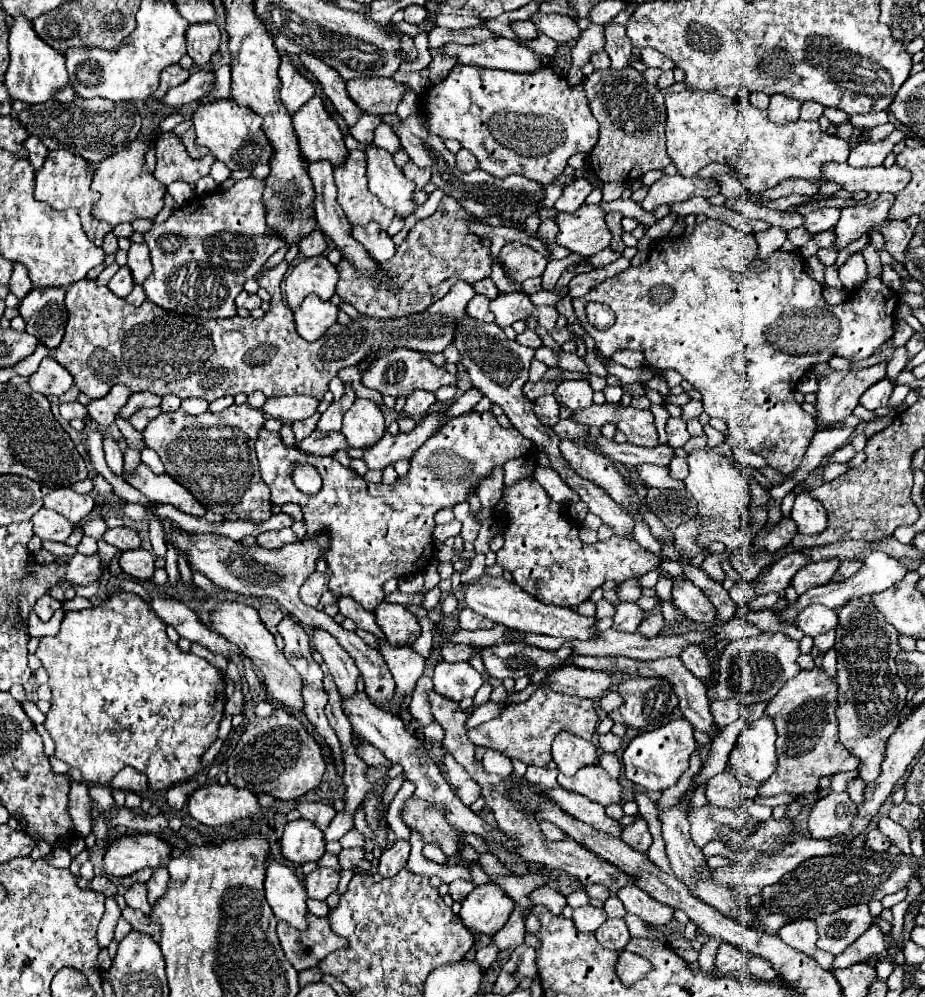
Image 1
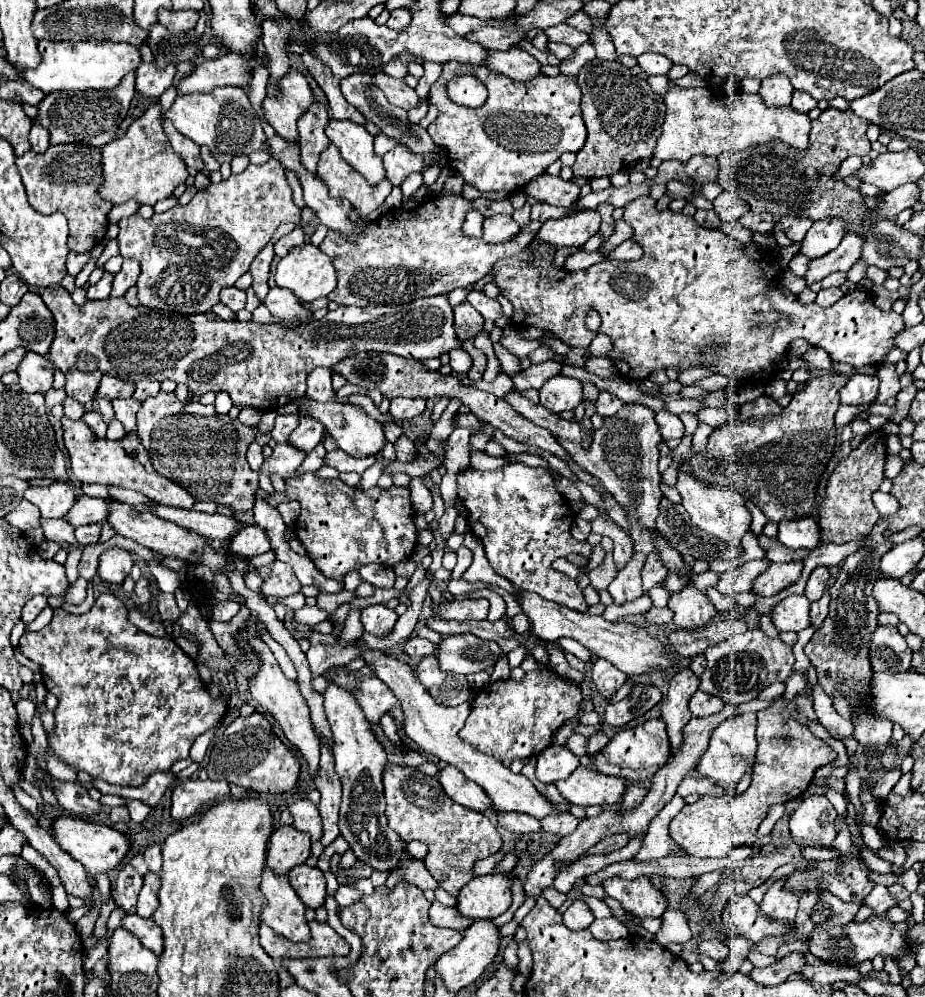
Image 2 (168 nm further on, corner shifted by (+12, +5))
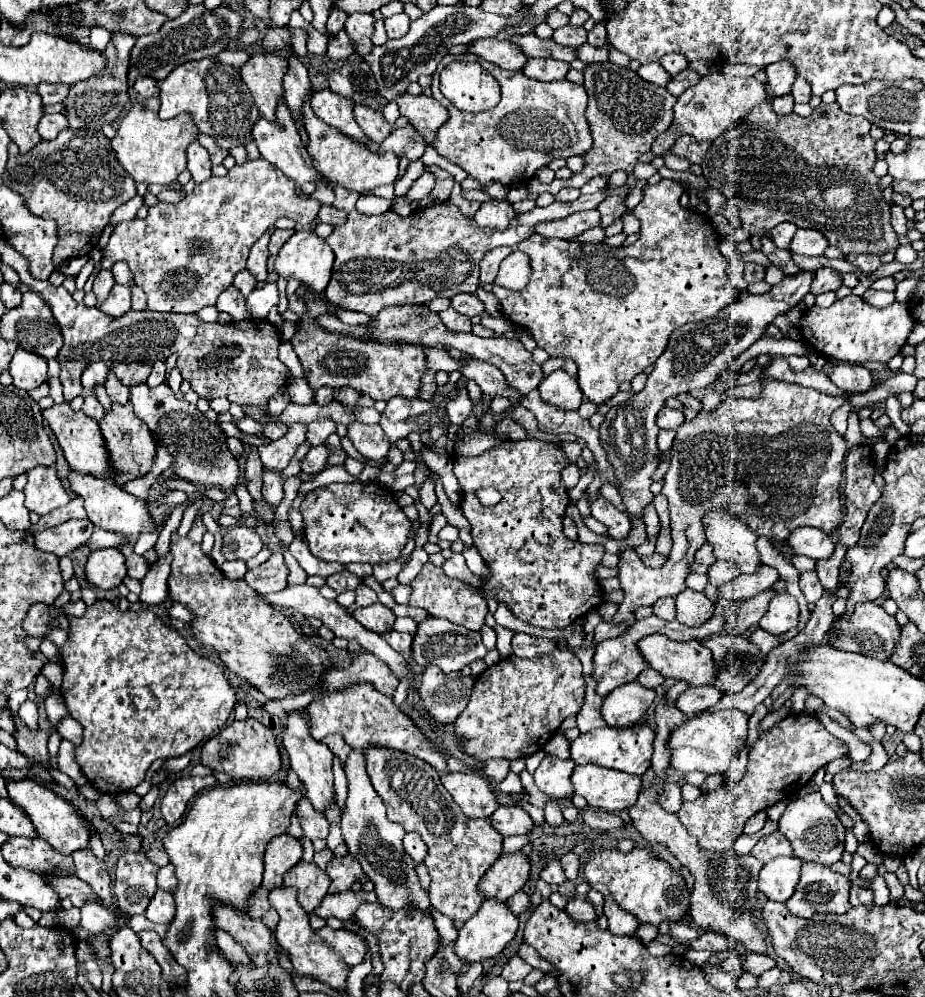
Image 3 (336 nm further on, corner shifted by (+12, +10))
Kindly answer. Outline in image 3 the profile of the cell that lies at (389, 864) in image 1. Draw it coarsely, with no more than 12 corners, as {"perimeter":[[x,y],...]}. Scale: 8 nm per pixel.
{"perimeter":[[347,854],[327,864],[327,894],[349,890],[363,876],[359,862]]}

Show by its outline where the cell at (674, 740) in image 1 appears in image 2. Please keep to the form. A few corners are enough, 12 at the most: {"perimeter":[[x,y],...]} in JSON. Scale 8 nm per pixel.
{"perimeter":[[661,719],[615,733],[599,773],[643,783],[669,761]]}

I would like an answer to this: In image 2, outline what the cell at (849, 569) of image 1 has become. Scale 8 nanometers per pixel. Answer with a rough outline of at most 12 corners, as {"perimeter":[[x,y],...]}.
{"perimeter":[[815,567],[805,587],[809,601],[821,599],[827,589],[827,567]]}

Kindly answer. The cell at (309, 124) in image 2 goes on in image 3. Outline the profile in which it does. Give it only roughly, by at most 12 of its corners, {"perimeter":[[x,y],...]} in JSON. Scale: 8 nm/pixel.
{"perimeter":[[295,54],[287,56],[283,76],[285,102],[299,112],[311,98],[307,68]]}

